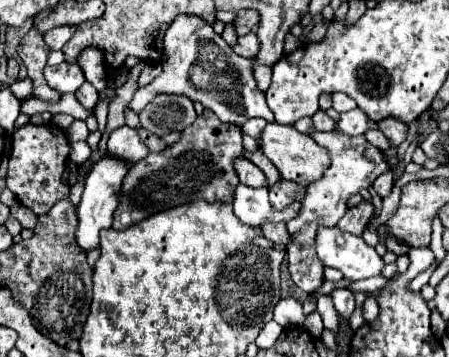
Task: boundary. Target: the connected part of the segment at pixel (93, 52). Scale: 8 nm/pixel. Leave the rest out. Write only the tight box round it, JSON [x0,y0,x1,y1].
[77,47,107,91]

